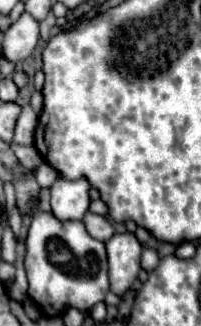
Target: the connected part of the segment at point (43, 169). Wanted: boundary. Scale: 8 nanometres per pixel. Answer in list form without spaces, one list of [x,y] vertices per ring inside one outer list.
[[[44,162],[37,170],[35,170],[35,176],[37,176],[39,186],[41,186],[41,188],[47,188],[47,186],[51,186],[51,184],[55,182],[59,173],[47,162]]]

